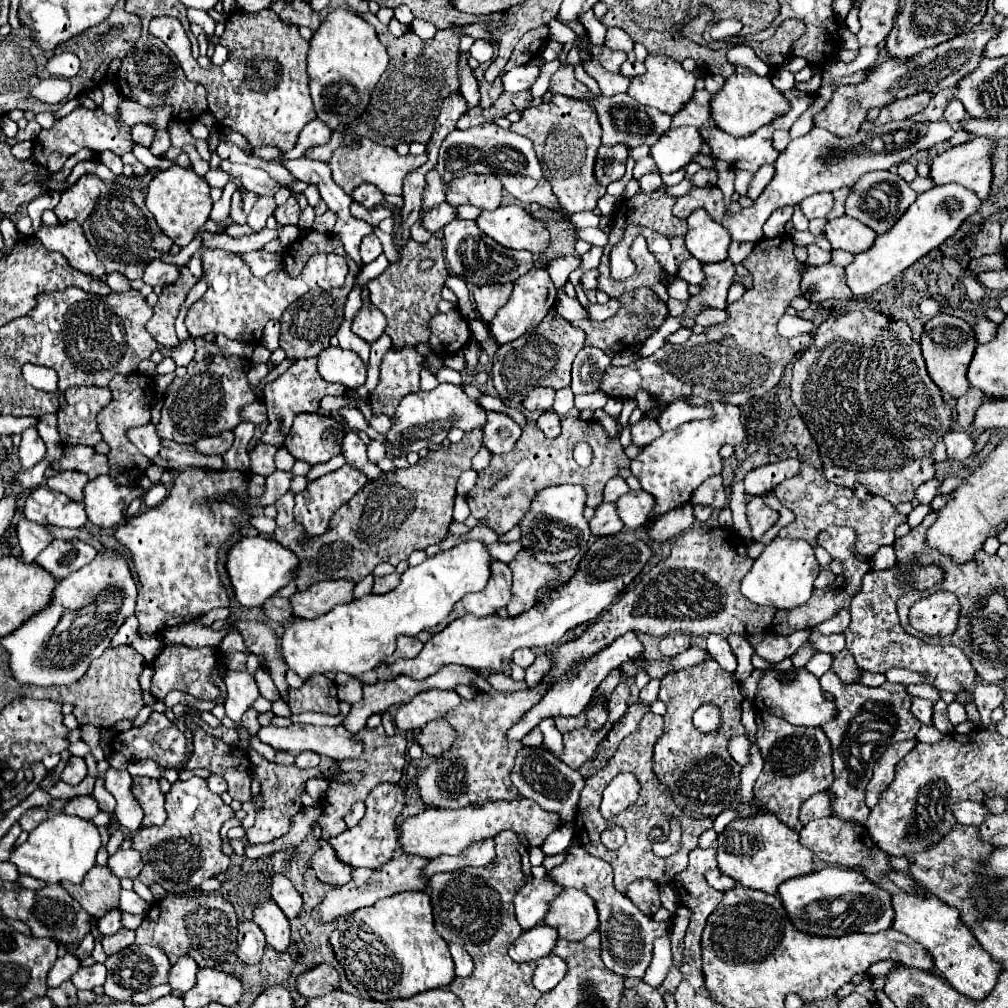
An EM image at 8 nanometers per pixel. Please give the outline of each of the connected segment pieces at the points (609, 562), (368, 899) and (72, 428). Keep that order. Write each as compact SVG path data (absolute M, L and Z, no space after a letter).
M620 530L612 536L596 538L584 558L578 562L578 570L574 576L558 588L552 588L540 594L540 600L528 612L514 618L476 618L472 614L464 614L462 618L448 624L440 634L432 636L422 652L412 660L398 660L394 664L380 664L376 668L378 680L394 680L396 676L410 678L428 678L436 674L446 664L460 664L466 668L476 668L480 672L510 672L510 666L504 666L512 660L512 652L528 646L528 648L544 648L550 644L558 644L560 638L584 622L596 620L614 598L634 580L634 576L644 568L650 560L650 546L634 536L630 530Z
M394 856L394 860L388 860L388 864L376 868L376 870L368 870L368 868L356 868L352 872L352 880L344 886L336 886L332 888L324 900L318 904L318 914L320 920L324 922L334 922L336 918L350 914L358 908L366 908L366 906L374 906L378 900L398 894L398 892L406 892L406 890L424 890L428 886L428 878L422 874L424 864L428 864L426 858L398 858Z
M100 386L68 388L66 406L58 410L58 432L64 446L96 446L102 436L96 428L96 414L110 402L110 390Z

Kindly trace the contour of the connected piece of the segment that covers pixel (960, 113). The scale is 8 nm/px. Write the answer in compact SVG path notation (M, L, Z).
M950 100L948 102L948 108L944 110L944 118L946 118L946 122L950 122L952 126L956 126L958 122L962 122L964 118L966 118L966 110L964 110L964 106L960 104L960 100Z

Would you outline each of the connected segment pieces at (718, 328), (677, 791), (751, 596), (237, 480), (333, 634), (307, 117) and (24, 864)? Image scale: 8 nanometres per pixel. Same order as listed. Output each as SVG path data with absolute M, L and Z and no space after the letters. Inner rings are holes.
M788 234L760 240L754 246L752 254L742 262L754 276L754 288L744 292L742 298L738 298L736 302L726 306L728 320L724 324L708 326L702 334L692 334L682 346L664 344L652 356L640 358L640 360L632 362L630 366L624 366L624 368L608 366L602 374L602 382L600 382L598 390L602 390L610 398L624 398L624 396L636 396L636 392L640 388L644 388L652 396L660 396L666 404L672 404L674 400L682 400L684 396L702 396L704 400L724 400L724 402L738 406L738 404L746 404L752 396L762 396L764 392L774 388L780 382L786 364L798 352L808 348L810 340L812 340L810 334L800 334L800 336L788 340L788 338L782 338L776 330L776 324L782 318L784 310L790 306L790 300L794 296L802 296L802 292L800 292L802 264L792 254L792 248L794 248L794 242Z
M702 662L682 672L668 674L660 680L660 700L666 704L664 734L654 746L654 772L662 784L668 786L674 802L692 818L714 818L740 790L740 764L728 754L728 740L734 734L744 734L740 722L740 684L734 674L720 668L716 662ZM702 704L714 704L720 708L720 734L702 736L692 724L692 714Z
M774 538L764 552L754 560L754 566L740 582L740 594L754 604L772 606L772 608L796 608L802 606L814 588L814 578L818 576L818 560L814 550L804 540L792 538Z
M188 468L174 480L170 496L114 530L114 538L130 554L140 584L136 598L140 636L160 634L176 624L192 622L214 608L228 608L230 600L216 570L218 550L222 542L238 530L232 524L232 518L242 516L242 526L248 526L250 520L250 512L244 508L208 502L210 496L222 496L228 492L248 496L246 474Z
M462 542L452 550L438 552L422 564L408 568L392 592L362 596L312 620L296 618L282 636L282 658L302 680L312 672L324 674L328 670L362 676L394 652L396 636L416 636L422 630L434 628L452 612L458 600L482 590L490 576L490 562L492 558L482 542Z
M236 10L226 20L226 30L220 36L220 44L228 48L228 60L222 66L208 66L200 68L196 58L190 54L190 40L182 28L182 24L176 18L154 18L150 22L150 34L160 38L178 58L184 76L190 82L198 82L206 88L206 100L208 110L216 118L220 128L230 128L234 132L240 132L248 144L252 146L276 146L282 152L288 152L294 148L300 130L316 118L310 90L308 90L308 74L306 74L306 52L308 42L298 34L298 26L284 24L272 10L260 10L256 14L248 14L242 10Z
M60 812L54 818L42 822L38 828L34 828L28 840L16 846L16 850L10 854L8 860L18 868L20 874L44 880L46 884L58 884L62 880L80 884L84 874L94 866L94 858L100 846L102 838L92 822Z

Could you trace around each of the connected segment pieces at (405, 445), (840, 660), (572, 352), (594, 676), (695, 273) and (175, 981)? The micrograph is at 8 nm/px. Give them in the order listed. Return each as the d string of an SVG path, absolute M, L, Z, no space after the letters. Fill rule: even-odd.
M438 384L438 388L432 392L414 392L414 394L404 396L404 400L396 408L396 416L392 418L392 426L384 436L380 432L372 430L370 426L364 432L372 440L378 440L382 444L388 442L392 446L392 450L400 450L400 452L414 450L414 452L418 452L420 442L442 442L446 438L446 432L452 426L458 426L464 432L468 432L476 426L484 426L484 422L486 422L486 412L478 406L476 400L468 398L460 386Z
M842 650L842 652L832 656L832 668L830 670L842 680L842 684L856 684L860 680L860 672L862 672L856 666L856 662L848 650Z
M554 312L546 316L532 332L500 346L492 360L492 380L500 398L520 404L536 386L550 386L554 390L570 386L570 366L576 354L584 348L584 338L586 336L580 328L574 328L568 320Z
M626 632L624 636L616 638L608 648L600 650L598 654L594 654L588 662L576 664L578 674L572 678L572 682L558 682L558 684L540 700L540 704L536 704L534 708L530 708L530 710L522 716L522 720L508 730L508 738L510 738L510 740L522 740L532 728L536 728L536 726L540 724L542 718L578 716L578 714L588 706L588 700L592 698L592 694L594 694L594 690L598 688L598 684L606 678L606 674L608 674L612 668L618 668L622 662L632 660L632 658L636 658L636 656L642 656L642 652L644 652L644 646L642 646L642 642L638 640L638 636L636 636L634 632Z
M688 258L684 264L680 264L676 276L682 278L684 282L688 282L688 284L700 284L704 280L702 264L696 258Z
M180 956L180 960L176 964L172 964L172 968L170 968L168 984L178 994L184 994L196 984L196 972L198 972L198 964L190 956Z

